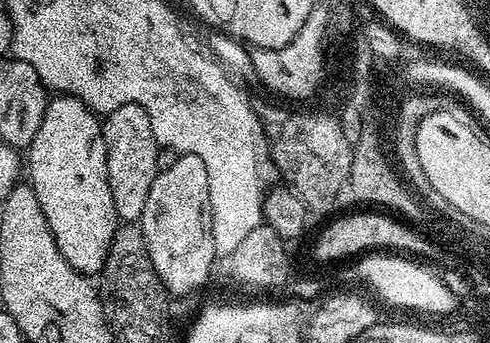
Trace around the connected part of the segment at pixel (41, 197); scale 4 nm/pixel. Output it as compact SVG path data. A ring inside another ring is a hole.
M72 94L52 97L31 145L25 150L25 170L31 173L29 184L61 256L77 272L98 275L105 264L109 244L121 225L117 208L113 208L113 192L109 192L100 115Z

